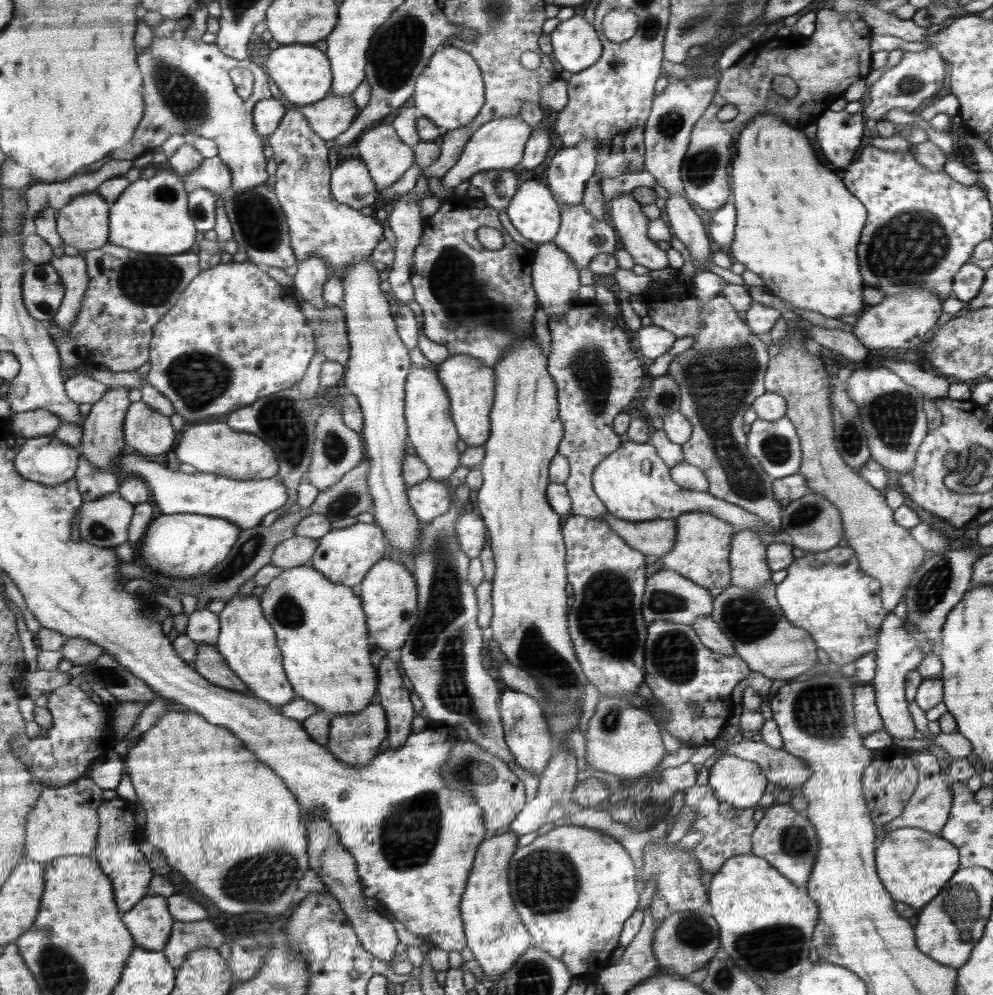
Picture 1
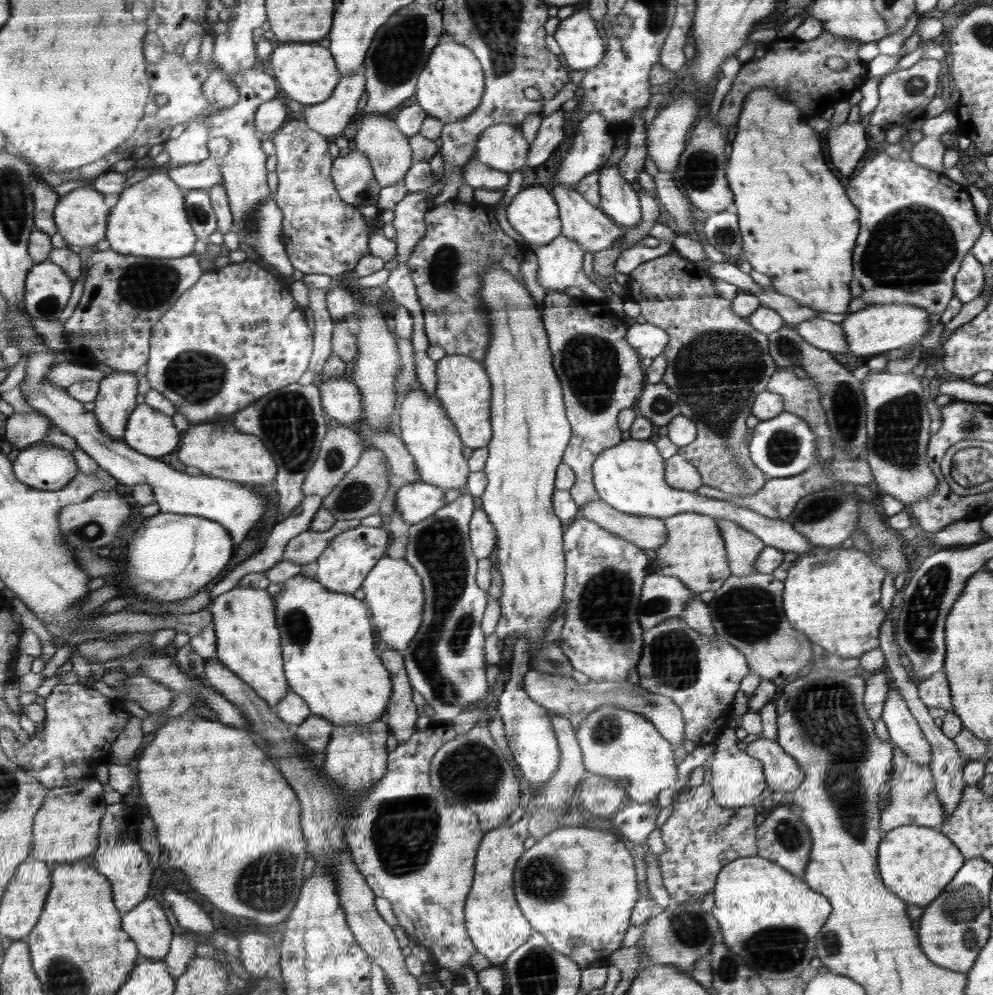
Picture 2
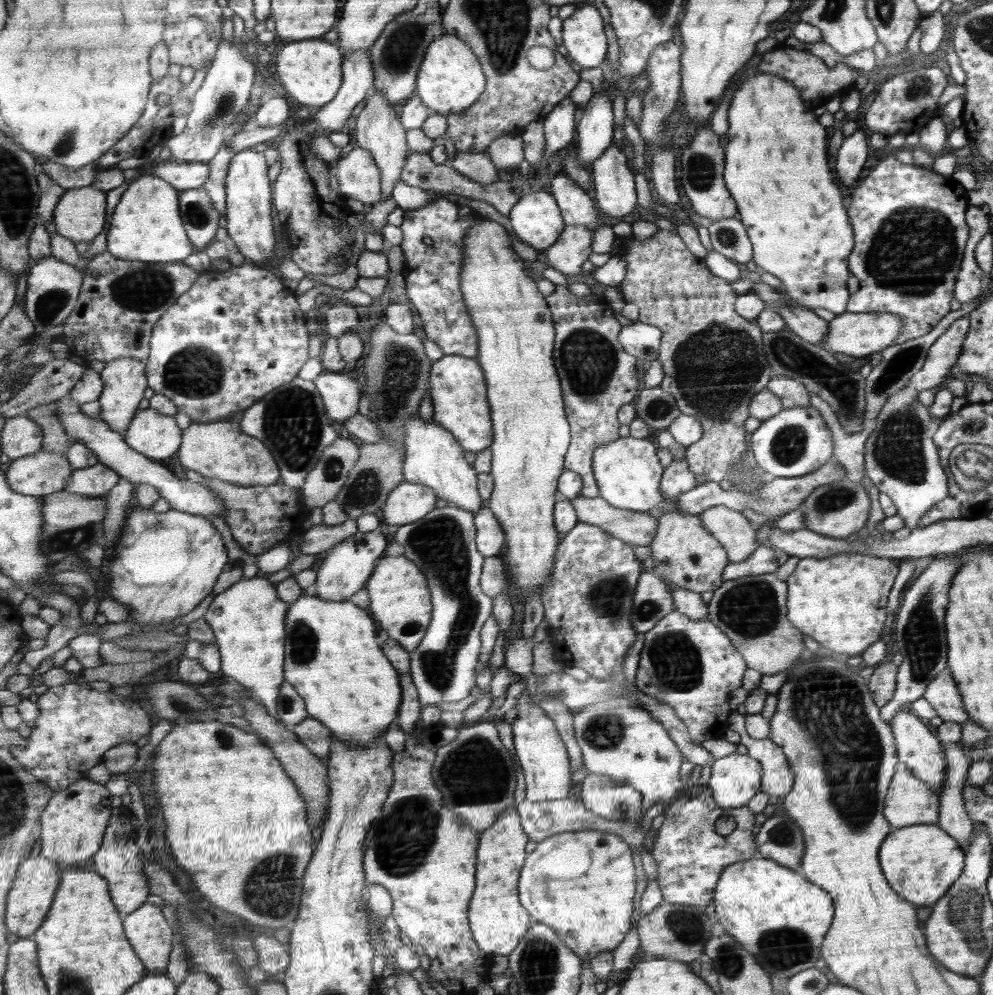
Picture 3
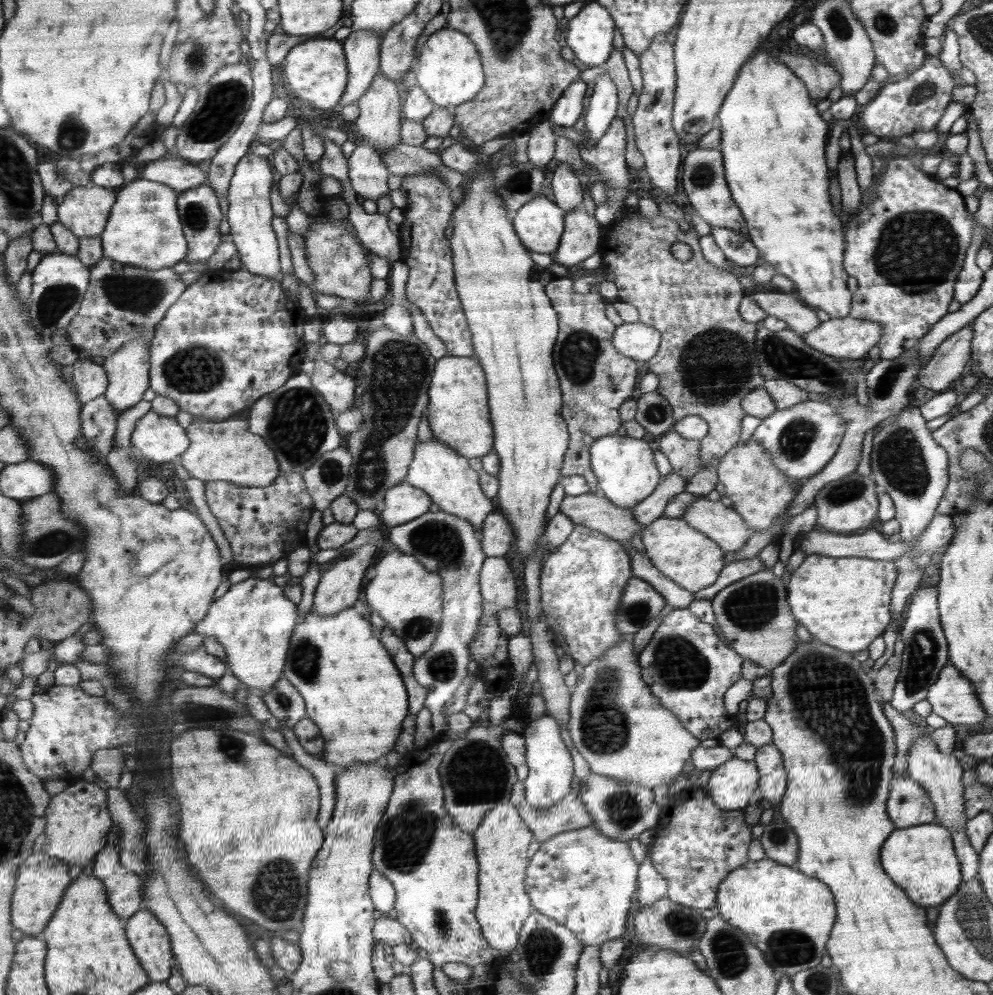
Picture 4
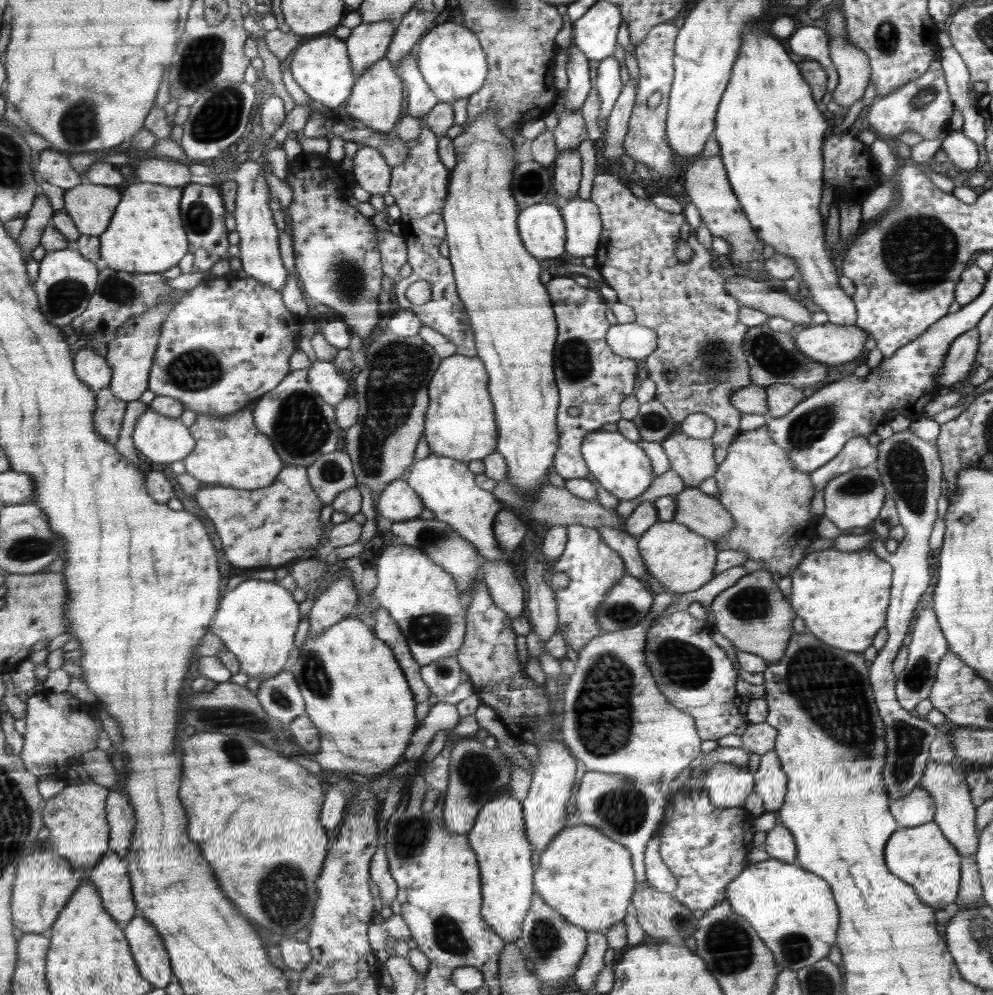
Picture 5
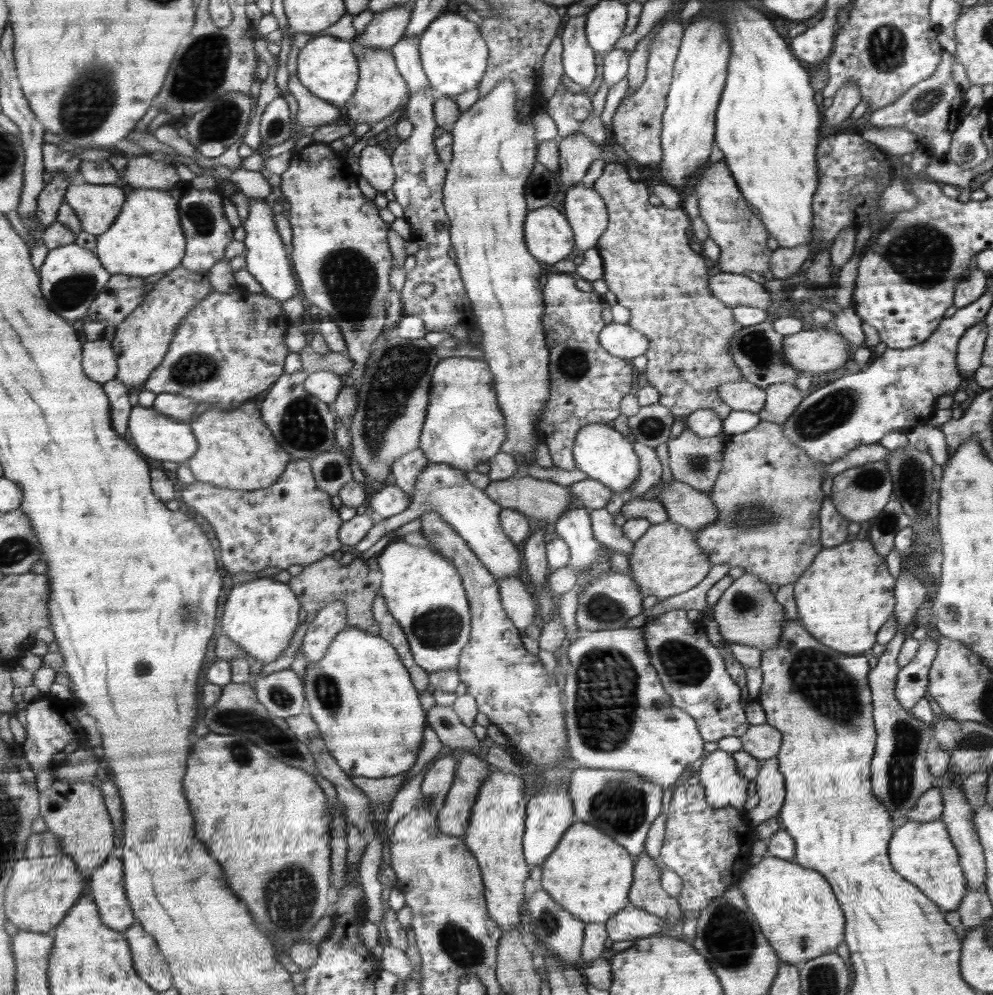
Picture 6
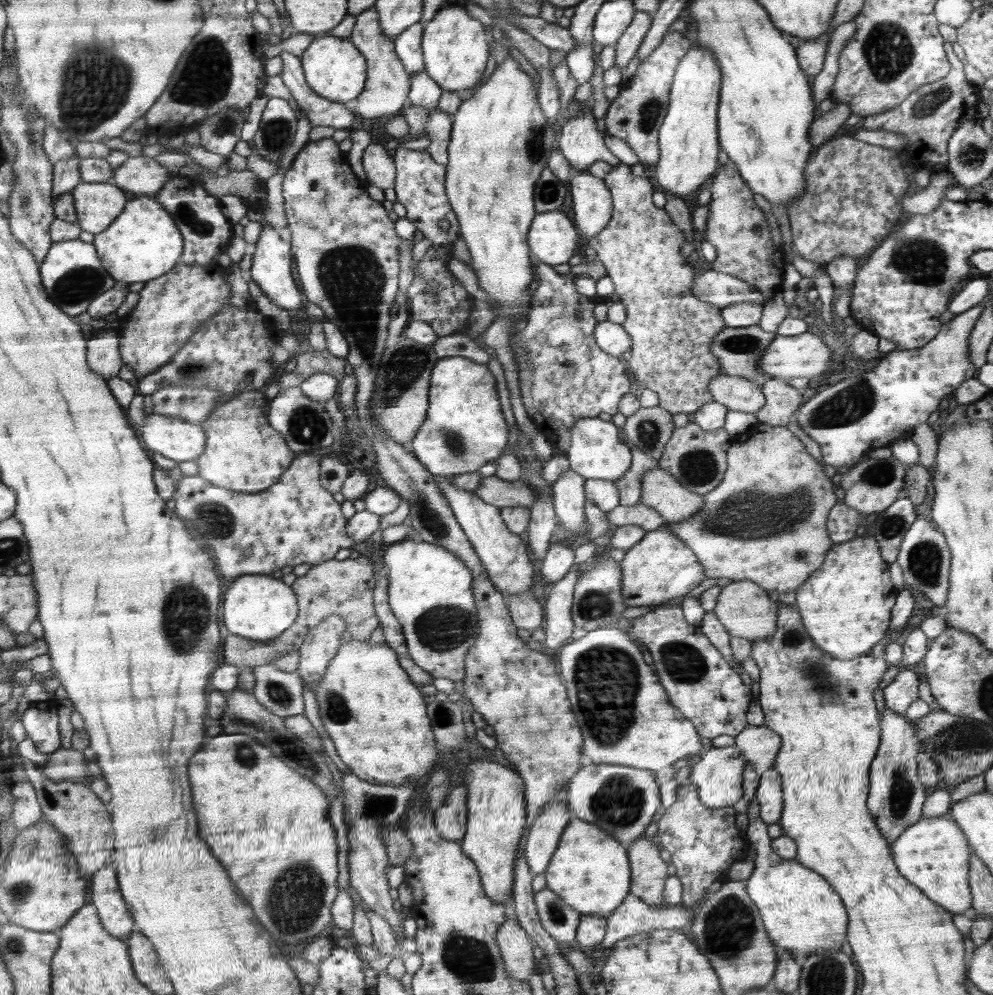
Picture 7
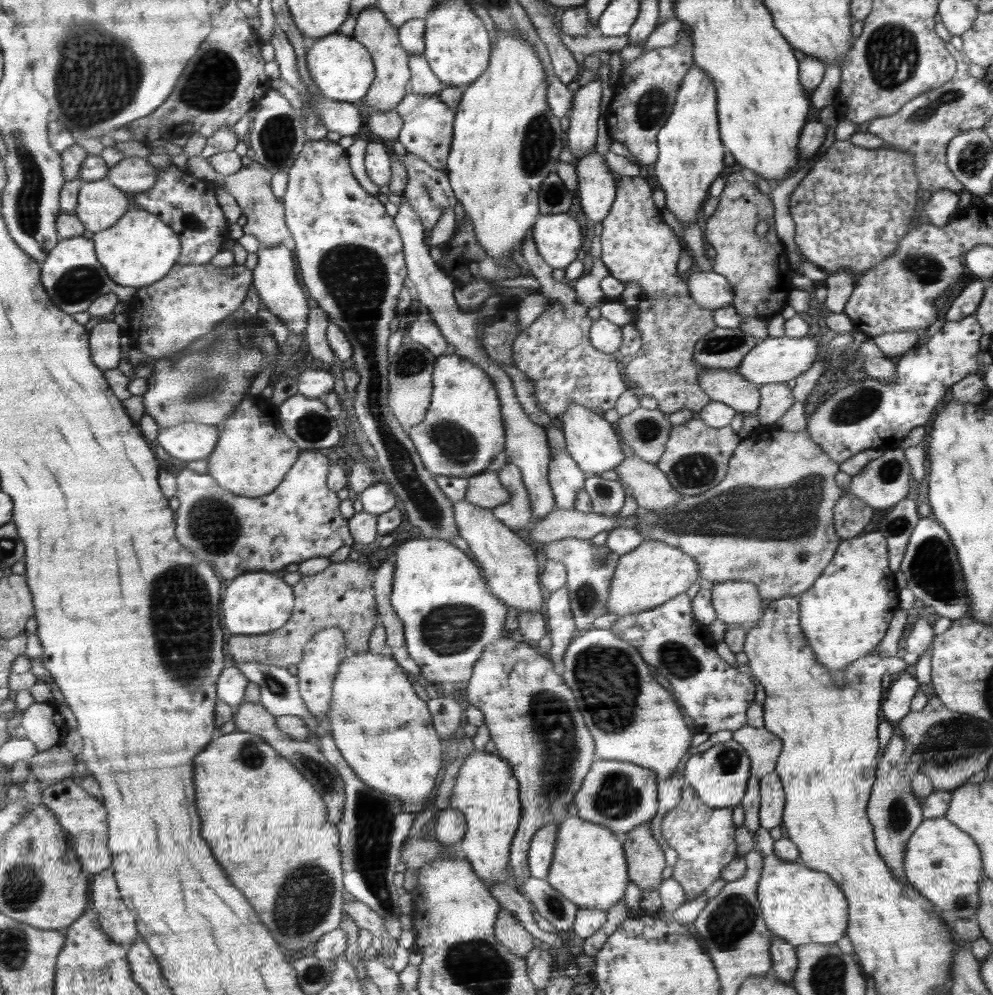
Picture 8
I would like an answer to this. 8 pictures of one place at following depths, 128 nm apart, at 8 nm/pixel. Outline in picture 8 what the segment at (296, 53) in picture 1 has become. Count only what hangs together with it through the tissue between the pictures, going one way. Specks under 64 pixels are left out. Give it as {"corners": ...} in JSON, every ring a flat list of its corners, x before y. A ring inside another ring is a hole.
{"corners":[[332,33,309,42,307,67,320,94,346,103,357,104,365,99,375,81,375,65,371,53,353,35]]}

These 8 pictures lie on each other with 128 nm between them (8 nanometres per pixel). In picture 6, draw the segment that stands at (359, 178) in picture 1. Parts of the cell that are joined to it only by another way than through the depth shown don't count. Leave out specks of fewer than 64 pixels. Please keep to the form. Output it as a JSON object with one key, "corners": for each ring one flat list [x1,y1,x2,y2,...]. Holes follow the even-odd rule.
{"corners":[[366,146,360,154,360,175,366,178,378,193,385,193,392,188,394,171,390,156,383,146]]}

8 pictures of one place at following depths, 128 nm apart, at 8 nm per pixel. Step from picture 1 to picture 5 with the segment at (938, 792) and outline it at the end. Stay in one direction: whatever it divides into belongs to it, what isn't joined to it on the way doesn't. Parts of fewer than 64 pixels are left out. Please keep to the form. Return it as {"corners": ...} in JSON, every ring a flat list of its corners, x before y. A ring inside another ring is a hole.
{"corners":[[921,786,916,787,904,798,894,798,891,811,900,828,913,827,932,821,935,815,935,802,931,794]]}

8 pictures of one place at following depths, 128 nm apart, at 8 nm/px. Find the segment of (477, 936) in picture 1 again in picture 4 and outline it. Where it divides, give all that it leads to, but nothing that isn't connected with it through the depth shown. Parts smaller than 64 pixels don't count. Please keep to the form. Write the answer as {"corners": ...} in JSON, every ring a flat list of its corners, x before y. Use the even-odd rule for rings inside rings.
{"corners":[[504,799,488,812,472,837,475,838,480,893,480,908,476,908,475,917,480,920,483,937,488,944,510,954,518,946,519,932,530,916,531,897,527,895,524,874,527,874,528,846,532,842,532,831,519,809,509,799]]}

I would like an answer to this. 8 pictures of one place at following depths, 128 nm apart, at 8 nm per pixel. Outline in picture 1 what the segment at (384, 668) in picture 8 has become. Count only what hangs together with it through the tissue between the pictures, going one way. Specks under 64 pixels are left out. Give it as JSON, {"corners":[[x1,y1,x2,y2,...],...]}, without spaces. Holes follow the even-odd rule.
{"corners":[[301,565,290,569,284,569,284,572,280,576,276,576,276,579,272,580,270,584,264,587,264,593,258,598,261,601,261,607,264,613,264,618,268,620,268,624,272,626,278,648,282,653,283,667,285,675,290,683,295,688,296,694,302,699,314,703,319,710,329,710,332,714,346,714,351,712,356,714,363,711,372,700,377,700,379,675,377,670,370,664,370,648,368,648,368,632,367,629,367,616,363,611,363,604,360,604,360,598,350,590,347,585,336,584,331,579,324,577,324,574,320,573,320,570,313,567,306,568]]}

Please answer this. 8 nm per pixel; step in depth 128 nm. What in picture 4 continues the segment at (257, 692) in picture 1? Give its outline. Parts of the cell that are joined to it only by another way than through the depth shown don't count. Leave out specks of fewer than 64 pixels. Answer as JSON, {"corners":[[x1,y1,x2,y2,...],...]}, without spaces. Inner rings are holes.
{"corners":[[248,578,219,598,196,633,217,636,229,654,235,676,252,689,272,692,283,676,289,640,296,627,296,604,288,600,282,587,268,579],[280,720,280,725,282,727,283,736,289,747,289,755,292,756,295,761,299,761,299,763,303,765,304,768,307,768,315,776,315,779,319,783,319,789,322,793,320,804,322,806,319,808,318,824,319,827,324,830,329,825,330,819,332,818,334,812,334,807,337,801,335,776,342,768,332,764,331,762,322,760,321,756,316,756,316,754,308,754,308,752,302,748,300,742,298,742,298,738,296,738,296,734,294,734,292,728,288,728,288,726,286,726,282,720]]}

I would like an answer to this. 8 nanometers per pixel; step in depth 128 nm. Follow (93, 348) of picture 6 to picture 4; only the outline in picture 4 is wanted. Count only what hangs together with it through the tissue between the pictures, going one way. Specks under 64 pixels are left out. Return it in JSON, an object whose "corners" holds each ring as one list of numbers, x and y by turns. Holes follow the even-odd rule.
{"corners":[[78,360,75,368,75,386,83,404,91,403,106,394,111,383,107,368,92,360]]}

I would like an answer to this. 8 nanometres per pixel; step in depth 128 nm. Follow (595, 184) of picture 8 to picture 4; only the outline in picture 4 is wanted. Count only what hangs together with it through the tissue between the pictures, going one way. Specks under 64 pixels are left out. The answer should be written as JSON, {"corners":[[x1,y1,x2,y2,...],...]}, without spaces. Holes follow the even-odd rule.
{"corners":[[584,206,566,214,566,231,557,248,556,262,565,267,580,264,599,250,602,243,601,225]]}

